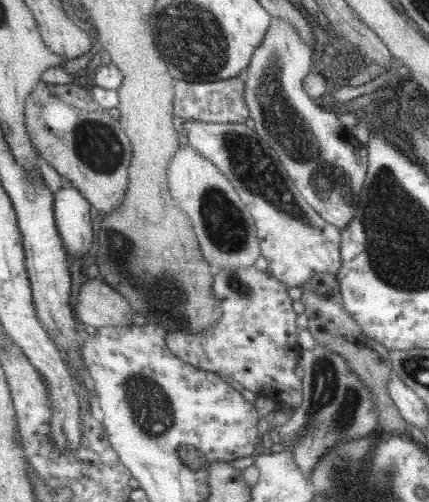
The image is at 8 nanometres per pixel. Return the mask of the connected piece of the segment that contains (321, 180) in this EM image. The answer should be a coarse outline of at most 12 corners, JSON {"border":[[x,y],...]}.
{"border":[[271,17],[243,72],[254,132],[341,229],[367,150],[302,88],[311,48]]}

